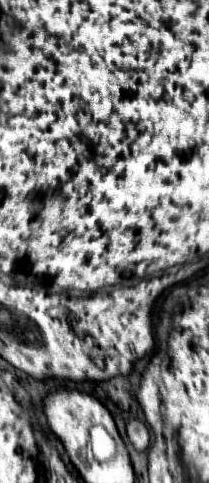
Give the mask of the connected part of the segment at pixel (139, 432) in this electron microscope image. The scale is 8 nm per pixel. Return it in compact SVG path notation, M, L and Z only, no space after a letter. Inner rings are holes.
M130 420L126 424L126 434L128 434L128 440L130 440L130 444L134 446L136 452L142 452L142 450L148 448L150 432L148 432L148 428L142 420Z

